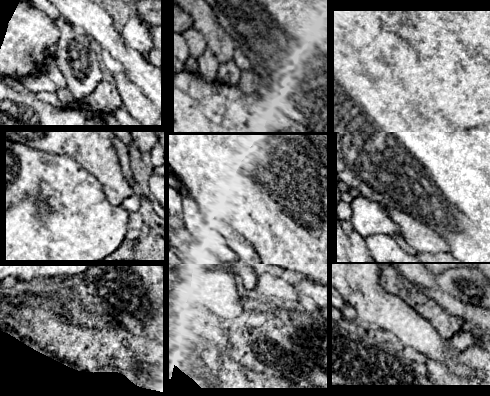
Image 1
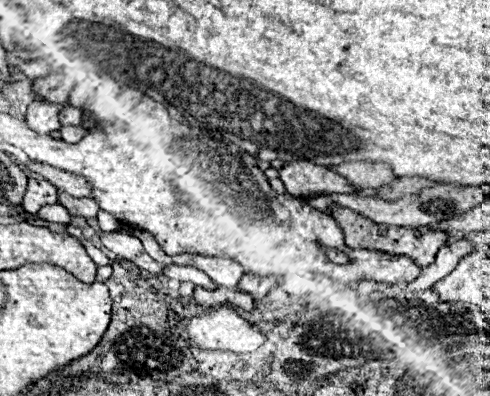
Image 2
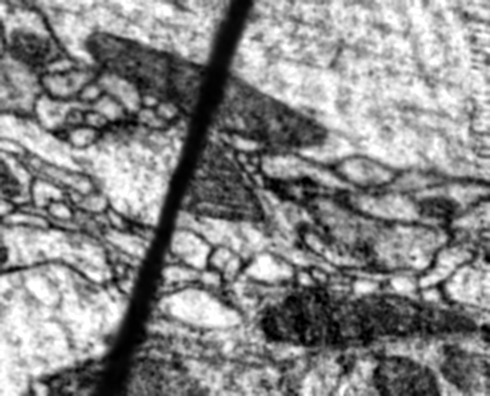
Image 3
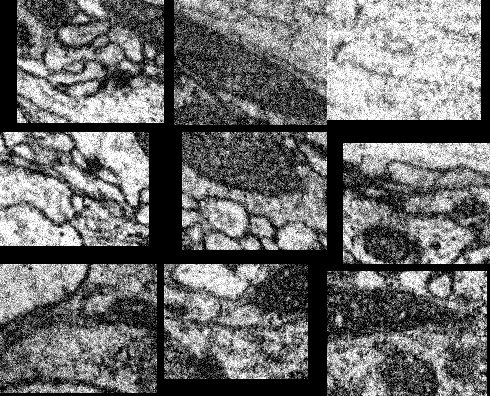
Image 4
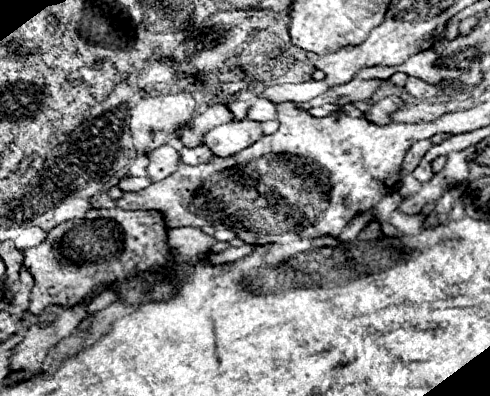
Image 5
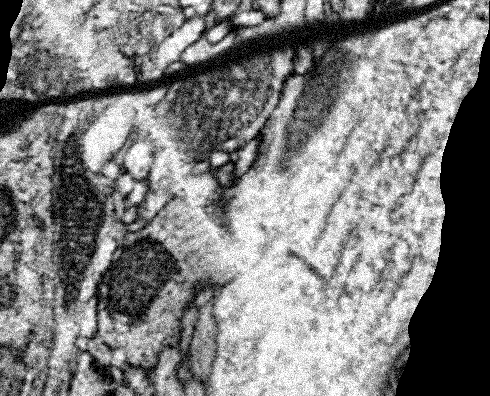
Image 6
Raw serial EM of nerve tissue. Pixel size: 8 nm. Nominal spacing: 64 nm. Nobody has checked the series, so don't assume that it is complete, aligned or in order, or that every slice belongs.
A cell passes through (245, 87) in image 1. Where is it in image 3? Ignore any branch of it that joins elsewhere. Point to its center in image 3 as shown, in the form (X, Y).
(166, 110)

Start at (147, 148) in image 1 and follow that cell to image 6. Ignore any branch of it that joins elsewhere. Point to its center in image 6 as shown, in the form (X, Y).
(267, 2)

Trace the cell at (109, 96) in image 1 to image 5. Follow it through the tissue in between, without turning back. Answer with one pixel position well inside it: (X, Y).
(416, 88)

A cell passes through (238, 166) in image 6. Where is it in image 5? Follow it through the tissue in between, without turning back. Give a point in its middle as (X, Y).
(226, 255)

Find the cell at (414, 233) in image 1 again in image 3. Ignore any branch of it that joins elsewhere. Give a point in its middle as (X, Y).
(365, 173)

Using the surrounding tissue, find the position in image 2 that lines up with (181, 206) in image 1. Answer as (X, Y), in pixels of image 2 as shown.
(146, 249)

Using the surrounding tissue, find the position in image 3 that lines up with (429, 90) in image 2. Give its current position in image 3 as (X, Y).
(417, 88)

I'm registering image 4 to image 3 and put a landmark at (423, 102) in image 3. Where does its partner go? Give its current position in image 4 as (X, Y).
(438, 83)

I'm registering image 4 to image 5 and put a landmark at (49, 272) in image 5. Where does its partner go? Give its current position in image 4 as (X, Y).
(443, 246)

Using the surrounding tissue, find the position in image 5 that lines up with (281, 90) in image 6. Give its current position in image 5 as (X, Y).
(314, 235)

